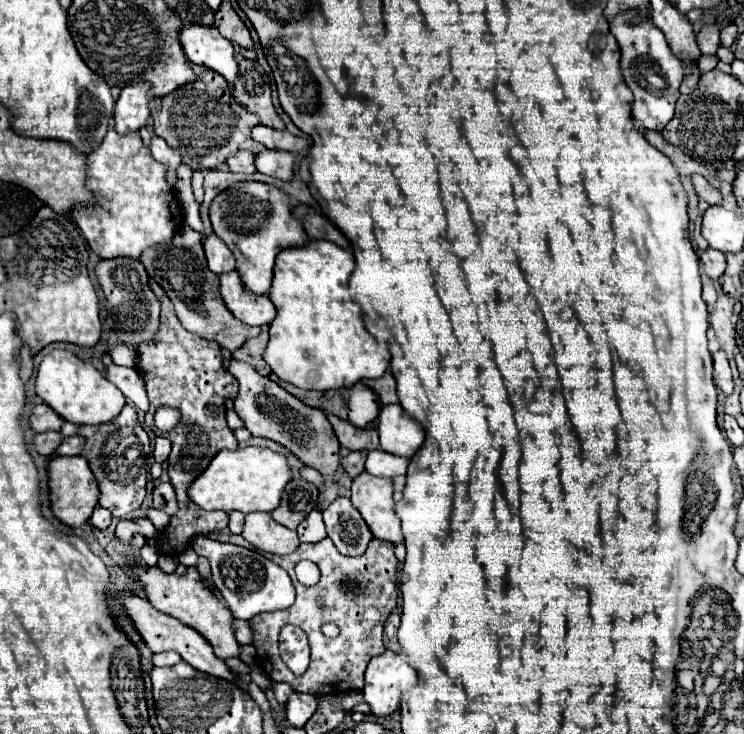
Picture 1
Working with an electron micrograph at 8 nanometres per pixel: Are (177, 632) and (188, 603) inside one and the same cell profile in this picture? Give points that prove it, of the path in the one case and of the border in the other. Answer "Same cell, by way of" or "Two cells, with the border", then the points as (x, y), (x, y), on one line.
Two cells, with the border (157, 610), (168, 614), (168, 616), (172, 615), (172, 618), (176, 618), (176, 620), (181, 620), (205, 638)

